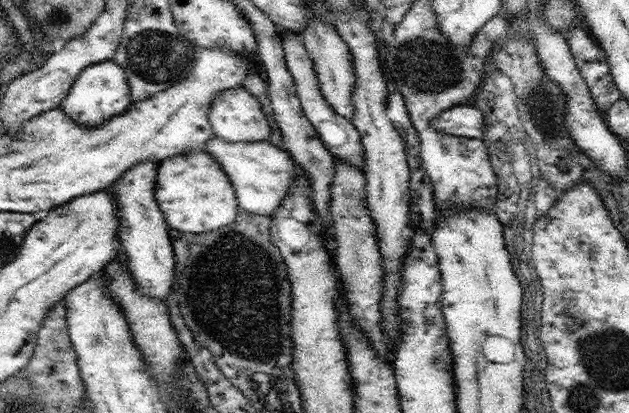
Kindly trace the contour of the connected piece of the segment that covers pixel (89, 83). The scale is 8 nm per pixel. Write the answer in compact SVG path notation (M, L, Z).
M107 59L83 69L60 107L74 121L81 123L87 129L92 129L103 125L104 121L111 119L112 115L121 115L129 105L131 103L127 76L118 63Z

